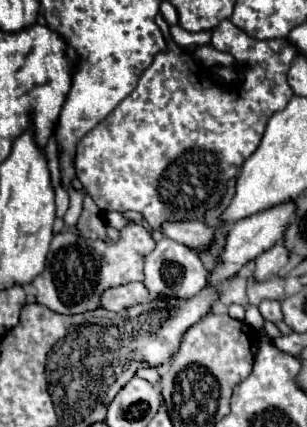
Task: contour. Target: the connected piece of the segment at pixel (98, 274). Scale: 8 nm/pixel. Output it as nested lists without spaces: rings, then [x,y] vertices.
[[[142,224],[124,226],[120,230],[120,238],[110,240],[110,242],[82,238],[76,230],[58,232],[52,238],[44,270],[32,280],[32,286],[36,288],[36,302],[46,306],[48,310],[52,310],[56,314],[82,314],[82,312],[96,310],[96,308],[100,308],[100,298],[108,288],[116,288],[116,286],[144,280],[144,272],[142,272],[144,258],[146,258],[146,254],[150,254],[154,250],[154,246],[156,246],[156,242],[154,242],[152,234]]]

